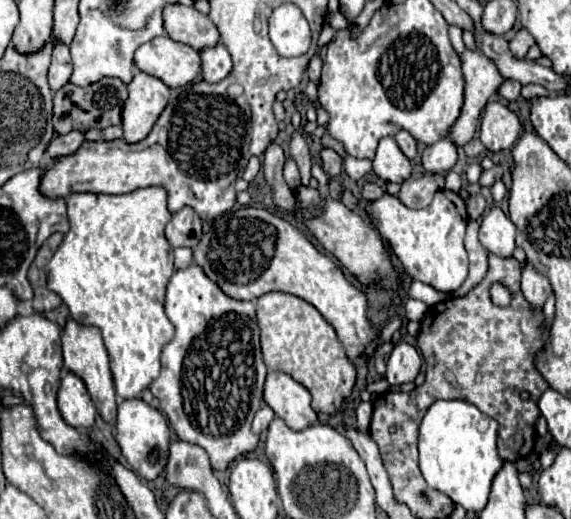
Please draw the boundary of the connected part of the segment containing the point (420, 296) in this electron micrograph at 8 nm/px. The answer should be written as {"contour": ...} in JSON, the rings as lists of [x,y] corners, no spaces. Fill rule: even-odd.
{"contour":[[[412,282],[410,288],[408,288],[408,296],[410,298],[416,298],[416,300],[422,300],[426,302],[428,306],[434,306],[434,304],[440,304],[446,296],[440,294],[438,290],[434,290],[432,286],[424,284],[424,282]]]}

